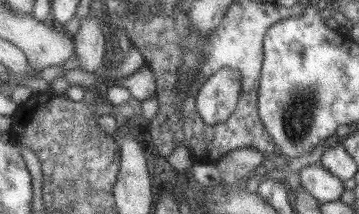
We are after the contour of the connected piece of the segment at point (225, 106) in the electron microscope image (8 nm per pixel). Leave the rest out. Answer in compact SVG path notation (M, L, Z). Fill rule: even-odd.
M222 68L210 75L200 86L195 100L202 122L215 125L232 113L240 90L239 72Z

